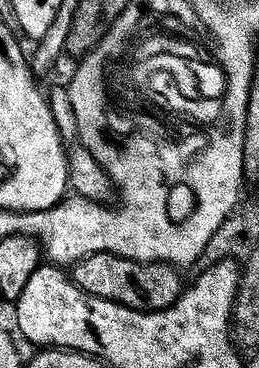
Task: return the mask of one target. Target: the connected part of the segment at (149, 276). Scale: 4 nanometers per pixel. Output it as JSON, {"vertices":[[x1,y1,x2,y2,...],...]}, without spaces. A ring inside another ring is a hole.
{"vertices":[[105,252,104,254,92,254,88,258,79,260,73,265,72,279,88,294,123,304,125,308,135,308,138,312,162,312,165,308,172,307,183,294,184,283,182,284,182,276,178,272,181,271,169,262,133,260]]}

